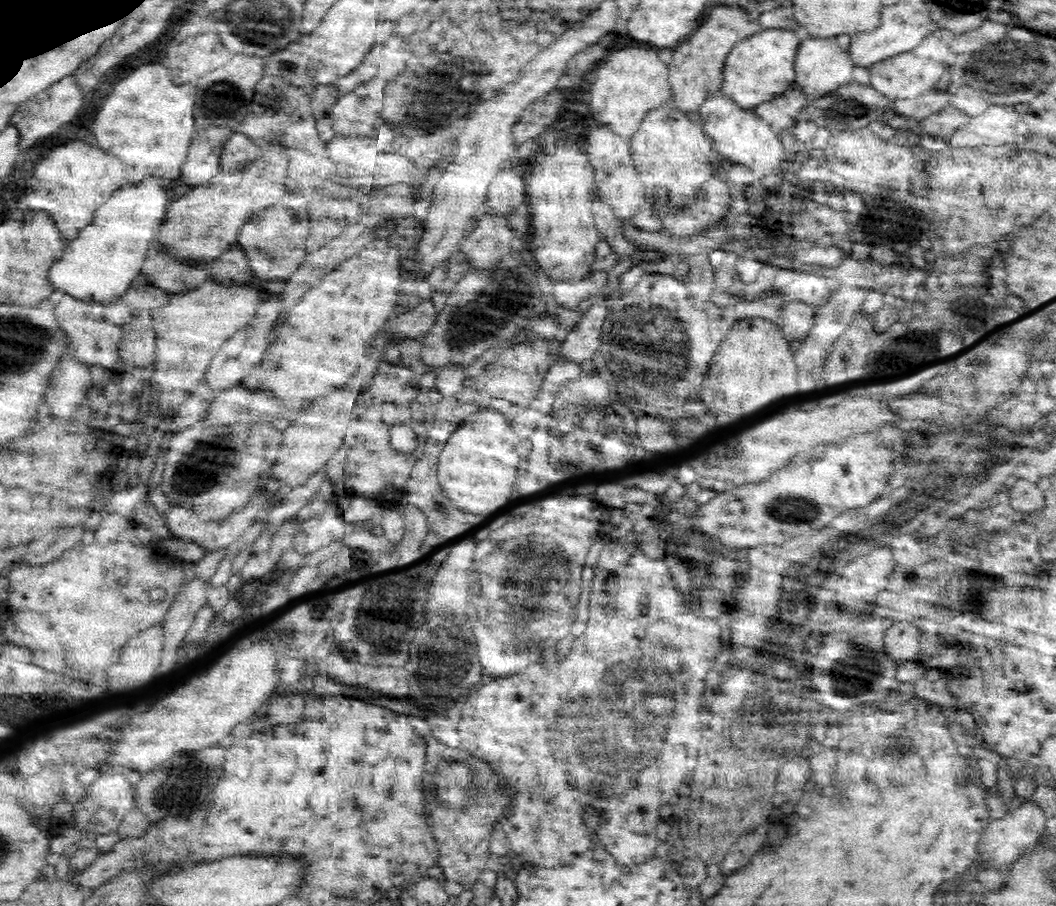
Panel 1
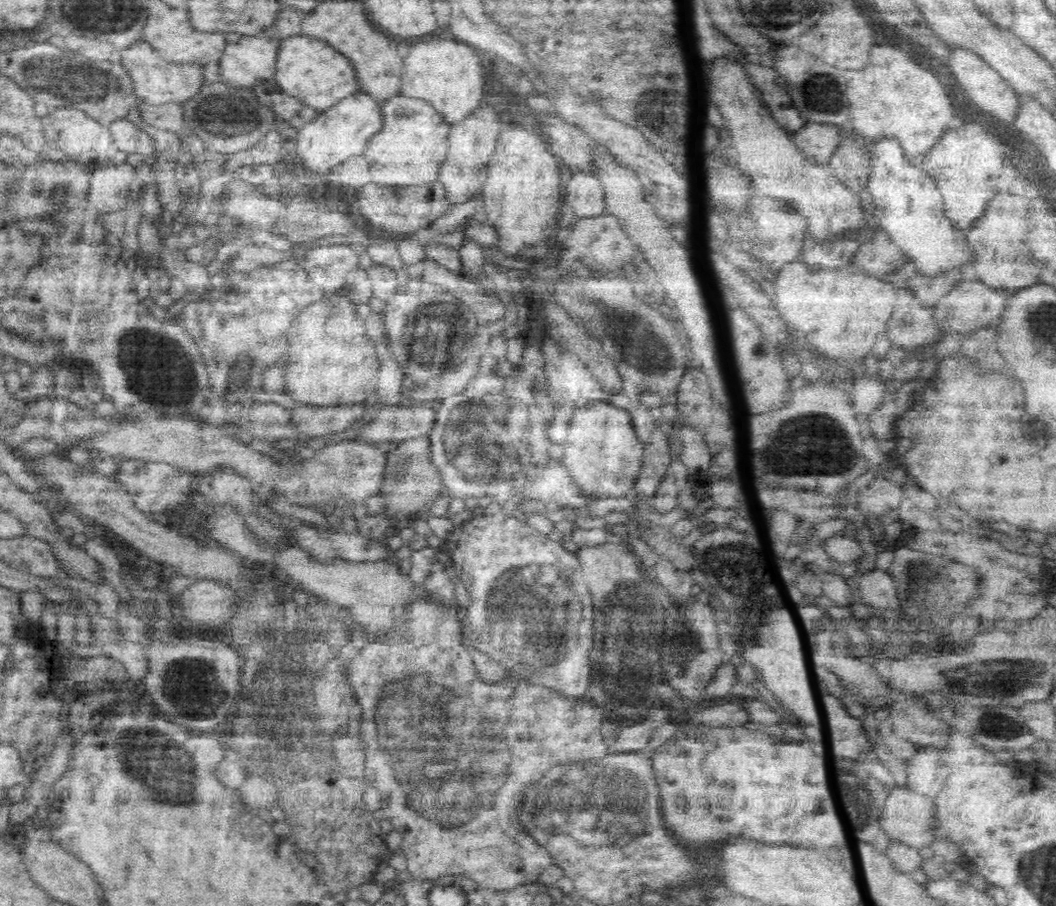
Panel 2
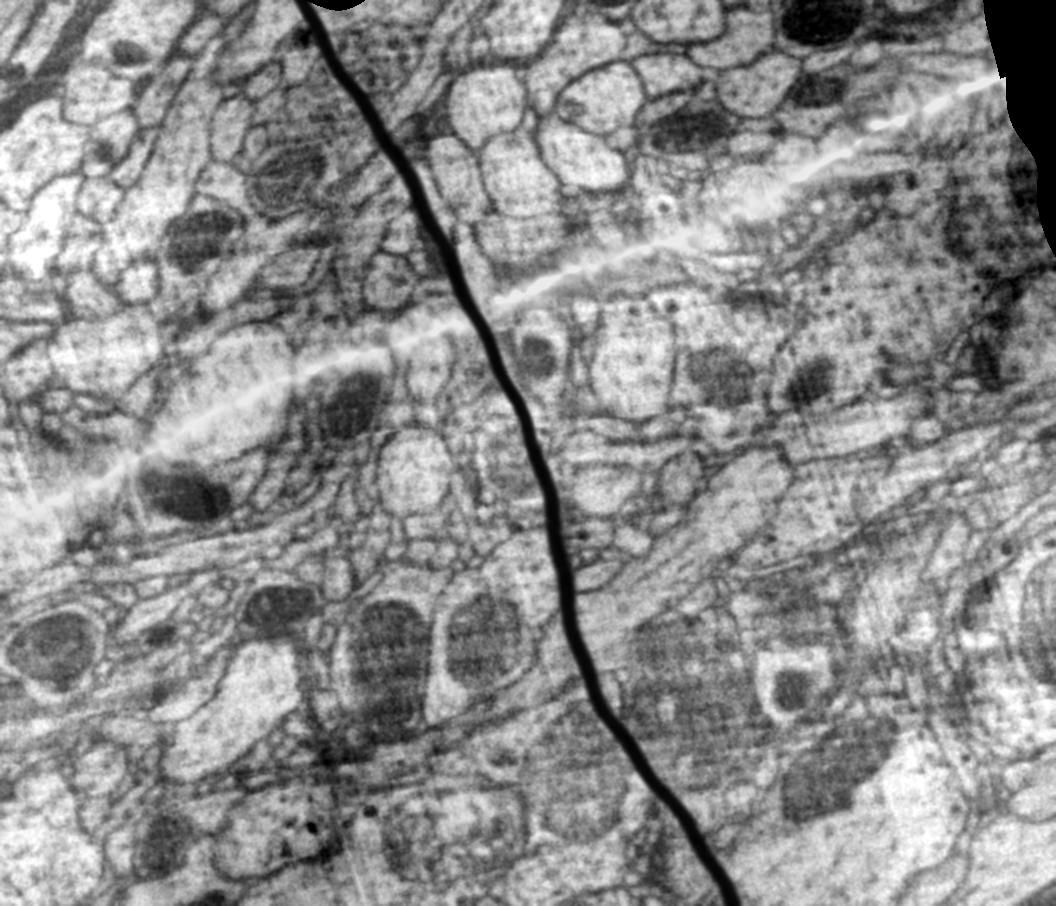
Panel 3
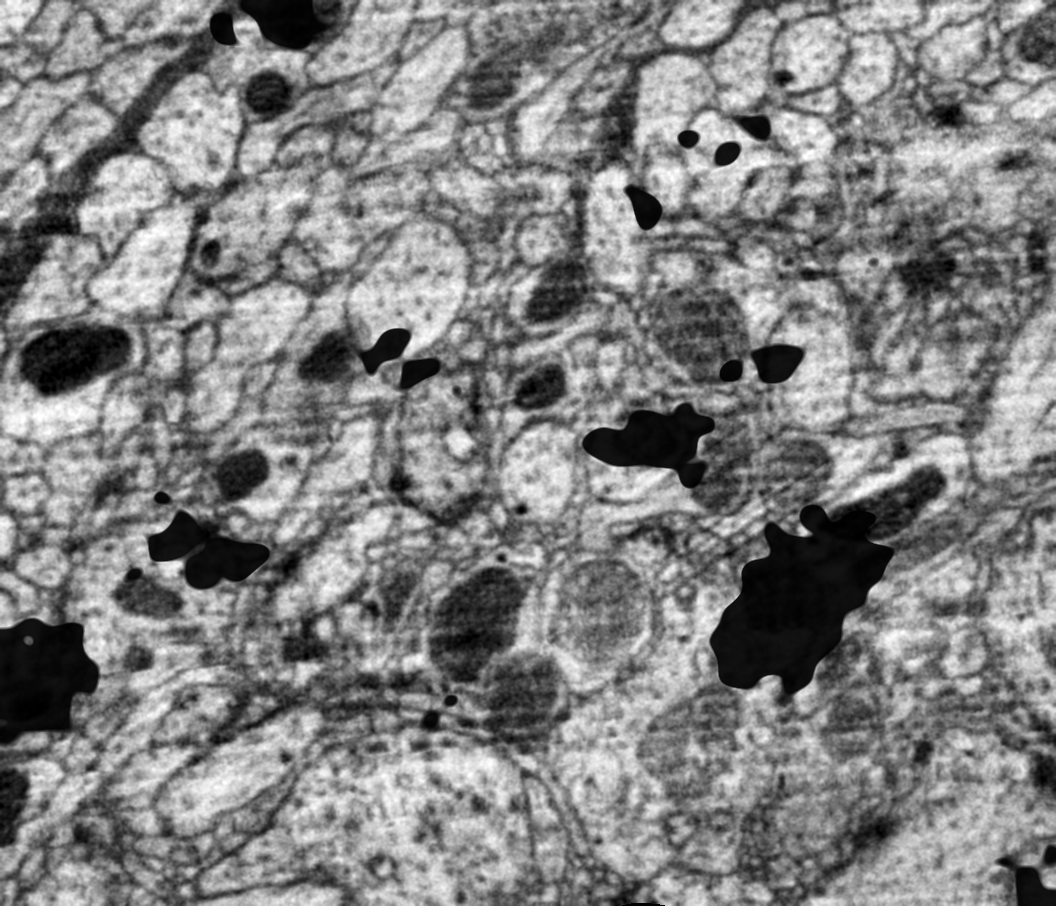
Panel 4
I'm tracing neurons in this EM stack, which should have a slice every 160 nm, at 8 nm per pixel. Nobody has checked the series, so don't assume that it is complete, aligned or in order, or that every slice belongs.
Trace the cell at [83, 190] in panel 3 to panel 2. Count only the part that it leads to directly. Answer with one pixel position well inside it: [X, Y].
[817, 141]

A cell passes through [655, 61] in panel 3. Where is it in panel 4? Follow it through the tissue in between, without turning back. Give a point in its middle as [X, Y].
[871, 72]

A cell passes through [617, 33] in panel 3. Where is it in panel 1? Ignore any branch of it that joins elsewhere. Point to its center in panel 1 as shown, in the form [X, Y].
[696, 73]

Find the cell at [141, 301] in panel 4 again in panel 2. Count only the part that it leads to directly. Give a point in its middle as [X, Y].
[907, 207]

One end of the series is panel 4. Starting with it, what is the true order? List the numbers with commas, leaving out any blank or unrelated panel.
4, 1, 2, 3

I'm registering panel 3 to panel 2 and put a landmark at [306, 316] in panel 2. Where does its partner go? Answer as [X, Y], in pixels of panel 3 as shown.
[662, 329]

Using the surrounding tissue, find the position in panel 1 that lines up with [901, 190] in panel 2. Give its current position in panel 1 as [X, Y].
[140, 203]

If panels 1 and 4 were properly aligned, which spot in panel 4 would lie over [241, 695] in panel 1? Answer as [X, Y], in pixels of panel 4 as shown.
[326, 718]

